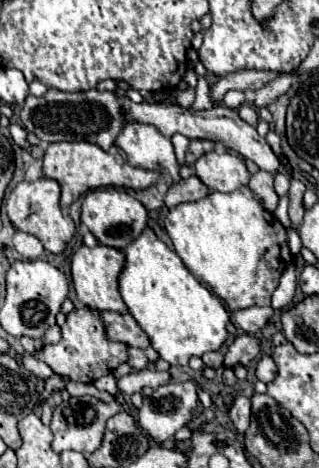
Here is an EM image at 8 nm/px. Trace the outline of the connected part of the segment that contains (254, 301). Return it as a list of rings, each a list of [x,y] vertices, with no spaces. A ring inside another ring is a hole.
[[[246,185],[232,193],[214,191],[200,201],[174,207],[166,215],[164,227],[178,257],[182,257],[188,269],[206,283],[216,297],[226,301],[232,311],[270,305],[270,297],[278,285],[276,273],[292,261],[286,229],[264,209]],[[220,227],[236,227],[236,233],[224,233]]]

